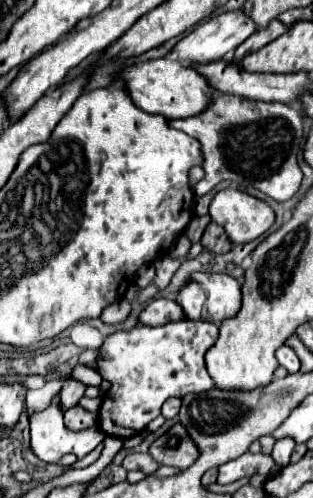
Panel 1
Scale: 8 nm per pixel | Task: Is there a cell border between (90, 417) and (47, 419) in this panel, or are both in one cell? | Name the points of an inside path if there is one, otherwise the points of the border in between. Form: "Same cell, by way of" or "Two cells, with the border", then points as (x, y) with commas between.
Two cells, with the border (64, 412), (64, 426), (68, 430), (71, 430), (72, 432), (81, 432), (82, 430), (97, 427)

